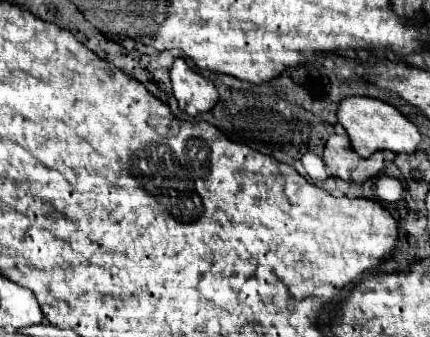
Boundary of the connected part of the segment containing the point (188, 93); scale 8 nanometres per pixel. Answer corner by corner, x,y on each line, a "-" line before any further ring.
178,58
170,68
170,76
172,76
172,86
174,86
174,96
182,112
196,116
200,112
208,112
214,108
218,100
214,82
194,72
186,64
186,60

